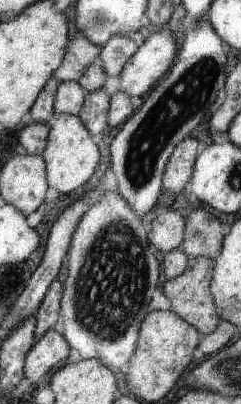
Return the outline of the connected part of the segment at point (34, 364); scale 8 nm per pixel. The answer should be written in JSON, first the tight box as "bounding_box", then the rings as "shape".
{"bounding_box":[25,330,70,383],"shape":[[[48,330],[37,340],[25,357],[26,379],[30,379],[32,383],[40,383],[42,375],[54,371],[58,365],[62,365],[68,359],[70,347],[64,338],[60,333]]]}

